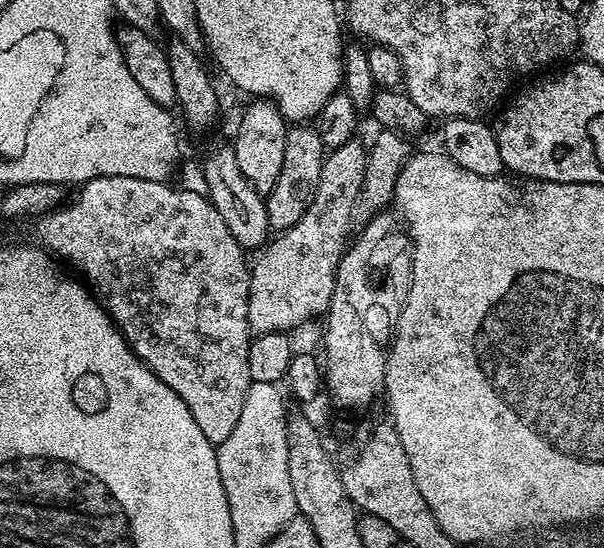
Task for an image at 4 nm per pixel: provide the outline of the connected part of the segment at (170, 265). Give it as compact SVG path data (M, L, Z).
M100 176L93 178L91 182L81 183L78 195L71 197L69 201L41 215L38 222L37 241L55 259L63 263L71 262L76 269L82 270L81 277L85 285L96 295L105 310L114 319L114 325L125 336L134 355L151 370L157 378L164 380L184 404L188 404L188 412L192 412L192 420L208 436L208 440L215 444L228 440L232 428L236 428L240 420L240 408L244 408L244 396L250 387L250 373L248 372L248 348L250 347L251 332L246 317L248 316L248 288L250 287L250 266L247 255L240 243L228 232L228 224L216 212L216 208L210 203L205 193L194 190L181 190L178 186L170 186L169 181L157 182L156 180L136 180L132 176Z

